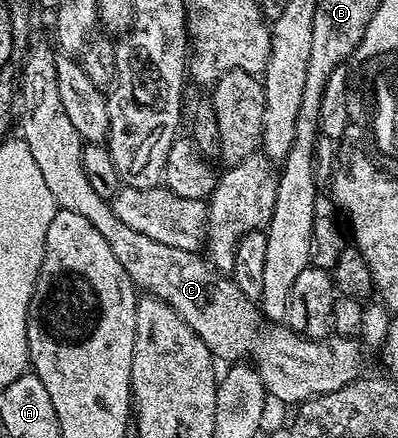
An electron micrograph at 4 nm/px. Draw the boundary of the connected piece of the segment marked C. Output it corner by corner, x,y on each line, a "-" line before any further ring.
32,43
27,50
27,59
21,65
21,98
23,94
23,132
21,138
29,146
29,154
33,154
33,162
37,162
37,170
41,170
41,178
45,178
45,186
49,186
49,194
53,194
56,205
62,211
81,214
109,242
109,250
113,250
117,262
125,266
129,278
136,289
146,295
166,302
174,312
184,320
205,342
211,355
220,361
250,361
256,374
261,378
268,397
280,400
283,404
298,406
314,396
324,396
333,390
341,390
346,384
360,379
359,363
363,356
359,353
359,340
350,336
327,335
323,339
311,339
299,335
286,323
268,320
261,315
261,309
254,299
251,300
224,273
216,270
199,252
177,250
177,246
165,246
165,242
157,242
149,238
149,234
141,234
130,226
125,226
117,218
112,205
101,198
101,194
93,194
93,186
89,186
89,178
85,178
83,169
83,145
85,141
77,134
73,122
69,122
69,114
65,114
65,106
61,106
61,94
57,90
56,49
50,43

